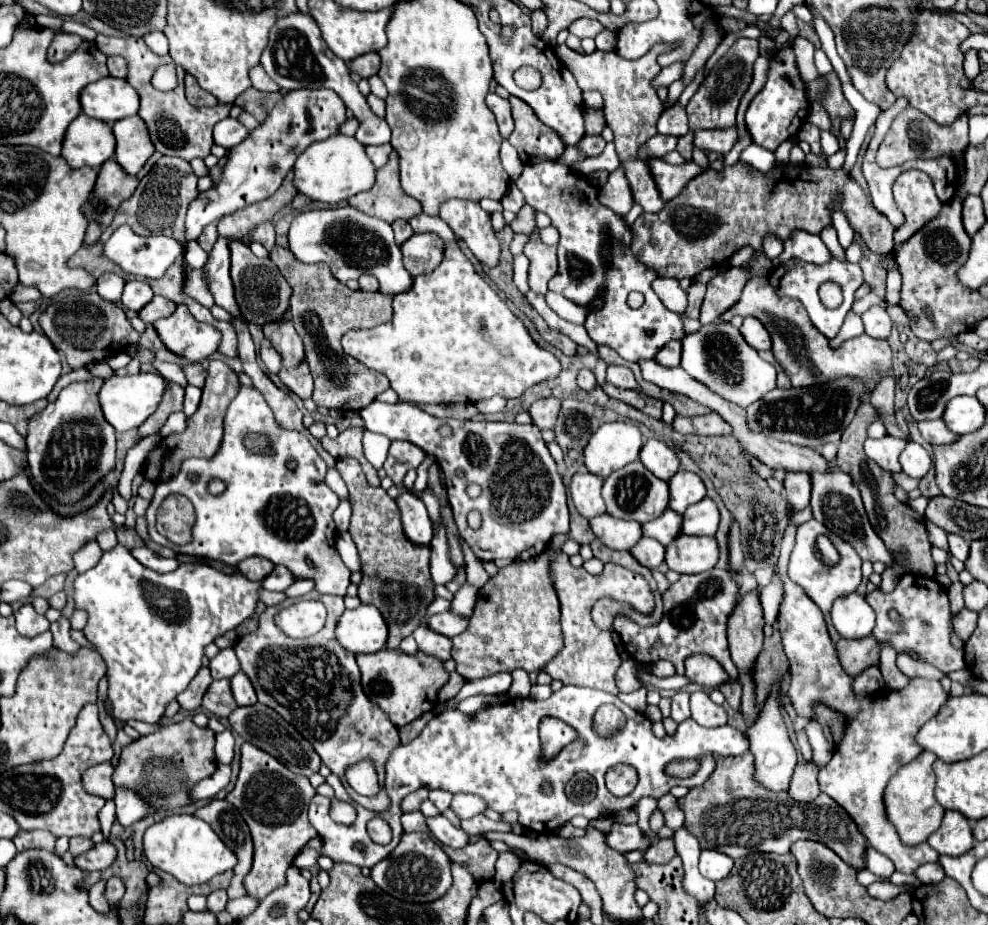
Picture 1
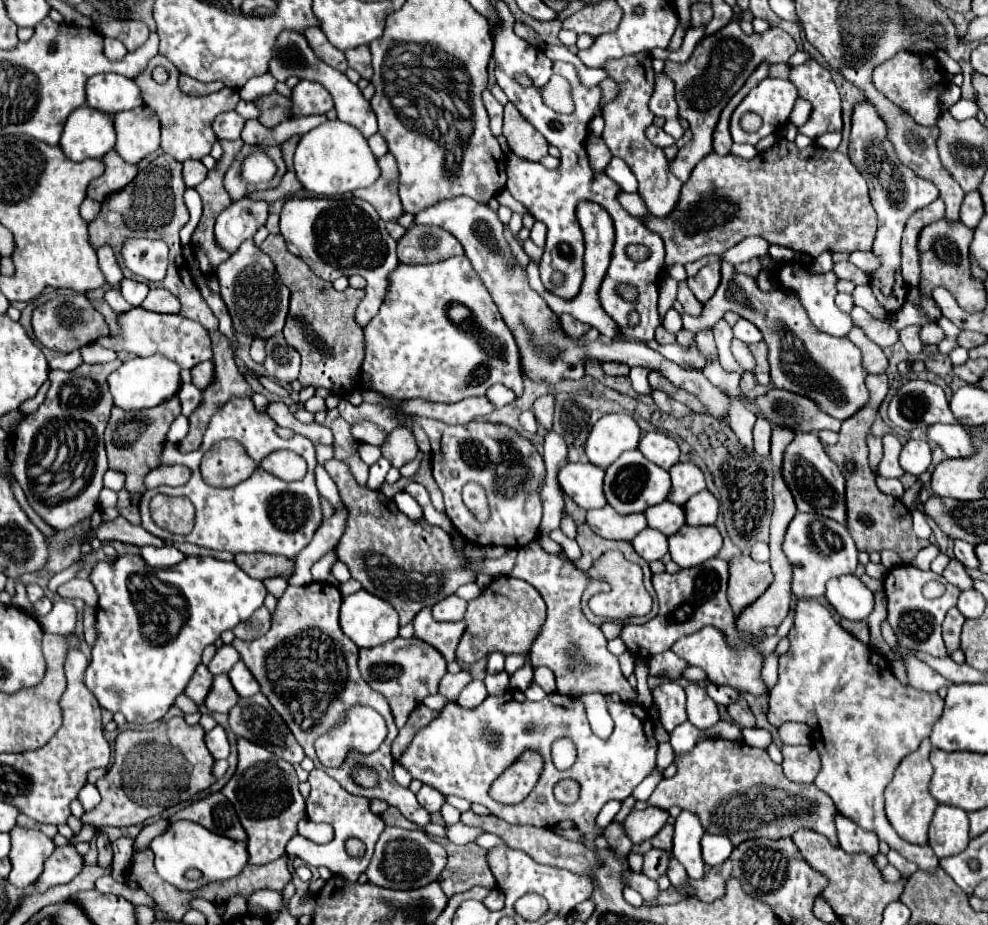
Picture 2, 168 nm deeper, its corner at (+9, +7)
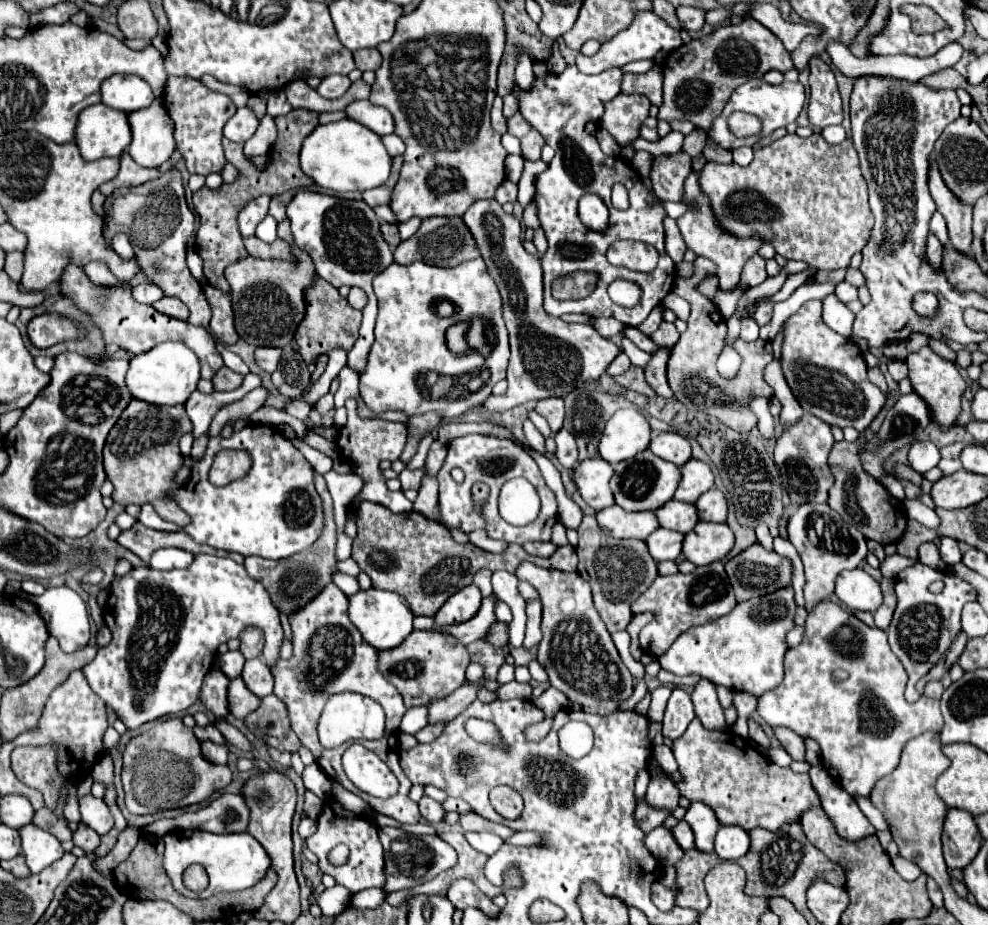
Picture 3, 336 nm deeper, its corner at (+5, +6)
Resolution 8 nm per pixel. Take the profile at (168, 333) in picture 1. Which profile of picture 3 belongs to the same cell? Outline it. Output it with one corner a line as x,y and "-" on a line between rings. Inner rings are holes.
68,265
58,283
60,283
60,293
68,297
80,311
88,313
94,325
100,327
104,343
116,343
124,351
132,355
140,355
164,341
182,341
186,347
190,347
198,355
202,365
202,379
208,379
208,381
212,381
214,373
224,365
222,355
218,353
214,345
214,339
208,335
204,327
194,327
188,321
180,321
174,317
170,319
158,313
152,305
140,305
130,293
130,287
132,287
130,283
120,283
116,287
94,285
84,273
84,269
78,265

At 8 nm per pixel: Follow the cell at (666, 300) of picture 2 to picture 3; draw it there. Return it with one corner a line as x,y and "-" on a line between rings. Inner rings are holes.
662,321
662,325
650,335
650,339
654,339
654,343
658,343
660,347
674,347
674,343
678,343
680,339
680,333
676,331
674,323

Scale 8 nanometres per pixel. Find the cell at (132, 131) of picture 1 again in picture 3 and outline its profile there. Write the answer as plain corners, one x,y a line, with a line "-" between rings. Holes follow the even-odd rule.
156,99
150,107
128,115
132,127
132,143
128,153
142,167
160,167
176,149
174,121
170,119
164,103

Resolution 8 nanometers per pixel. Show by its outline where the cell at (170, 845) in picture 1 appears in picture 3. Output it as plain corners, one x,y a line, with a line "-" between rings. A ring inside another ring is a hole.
176,829
172,833
164,835
166,851
164,851
164,869
168,877
172,879
172,885
176,891
180,891
186,897
194,899
206,899
218,893
232,893
232,891
242,891
248,887
254,887
260,883
270,869
270,855
264,851
264,847
248,833
232,833
232,835
214,835
208,831
198,831
198,829
-
188,865
202,865
208,873
210,885
194,893
184,887
182,883
182,873

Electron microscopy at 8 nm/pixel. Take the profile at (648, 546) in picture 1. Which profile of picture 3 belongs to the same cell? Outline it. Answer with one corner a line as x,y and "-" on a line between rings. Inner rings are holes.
656,529
648,539
648,549
650,555
660,563
660,561
676,561
676,557
682,553
682,541
684,535
678,531
670,531
670,529

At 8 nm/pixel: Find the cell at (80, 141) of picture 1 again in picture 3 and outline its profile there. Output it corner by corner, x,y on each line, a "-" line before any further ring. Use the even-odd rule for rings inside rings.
98,103
86,107
80,113
76,127
76,145
86,161
120,157
130,141
130,125
124,111

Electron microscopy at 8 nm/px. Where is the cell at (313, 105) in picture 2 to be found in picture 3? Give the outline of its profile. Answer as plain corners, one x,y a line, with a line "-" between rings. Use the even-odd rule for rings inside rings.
328,75
322,79
322,83
316,91
326,99
338,99
348,91
350,85
352,85
352,81
346,75

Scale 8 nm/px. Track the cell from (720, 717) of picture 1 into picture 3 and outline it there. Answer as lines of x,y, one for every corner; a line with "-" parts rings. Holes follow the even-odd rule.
700,679
694,687
692,693
692,701
694,701
694,709
698,719
702,721
702,725
706,729
714,729
714,731
726,731
726,721
724,721
724,709
718,703
718,695
716,695
716,685
708,679

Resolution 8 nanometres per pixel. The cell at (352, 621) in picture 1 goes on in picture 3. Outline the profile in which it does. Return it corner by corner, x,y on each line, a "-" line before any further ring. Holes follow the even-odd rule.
374,587
368,591
358,591
356,595
350,597
350,619
360,629
366,643
370,643
380,651
398,647
414,629
412,627
414,613
406,605
406,599
402,599
402,595
394,591
380,591

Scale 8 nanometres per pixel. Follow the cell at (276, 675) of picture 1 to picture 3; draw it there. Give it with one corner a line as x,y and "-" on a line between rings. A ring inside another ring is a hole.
330,583
314,601
310,601
304,609
290,615
290,625
292,625
292,635
294,635
294,657
290,661
280,659
276,663
276,667
272,669
274,675
268,671
268,667
264,665
264,661
260,657
246,661
244,671
242,671
242,679
244,679
246,687
258,697
266,697
274,689
274,695
280,697
288,707
294,733
298,735
302,745
306,745
314,753
316,763
322,767
324,773
328,773
342,787
350,789
354,795
362,797
366,803
370,803
370,807
374,807
376,813
392,817
398,823
418,823
420,821
418,805
414,801
410,801
410,797
408,797
412,783
404,775
404,771
398,767
398,751
400,751
398,725
400,725
402,715
406,713
406,707
404,707
404,701
402,701
402,695
398,693
398,689
392,687
392,683
388,683
388,679
384,679
384,675
378,671
378,649
370,647
362,639
362,635
354,627
354,623
350,623
348,595
344,595
334,583
-
274,679
276,679
276,685
274,685
-
342,691
356,691
360,695
372,697
374,701
378,701
384,707
384,713
386,713
384,737
378,741
364,741
364,747
374,751
398,777
400,789
390,799
372,797
348,781
342,767
342,755
351,745
351,741
331,750
324,749
318,741
316,727
318,727
318,717
322,714
324,703
330,695
342,693

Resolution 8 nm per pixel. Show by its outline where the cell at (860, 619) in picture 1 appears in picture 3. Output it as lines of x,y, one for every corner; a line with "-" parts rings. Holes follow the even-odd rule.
862,569
842,571
836,579
836,595
838,599
850,607
860,611
876,611
882,605
880,583
872,579

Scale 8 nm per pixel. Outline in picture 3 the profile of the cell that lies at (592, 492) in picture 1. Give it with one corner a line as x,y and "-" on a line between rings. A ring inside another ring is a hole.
602,457
586,459
574,471
578,491
582,493
584,501
596,511
614,505
614,495
610,491
612,475
614,475
612,465
606,463

